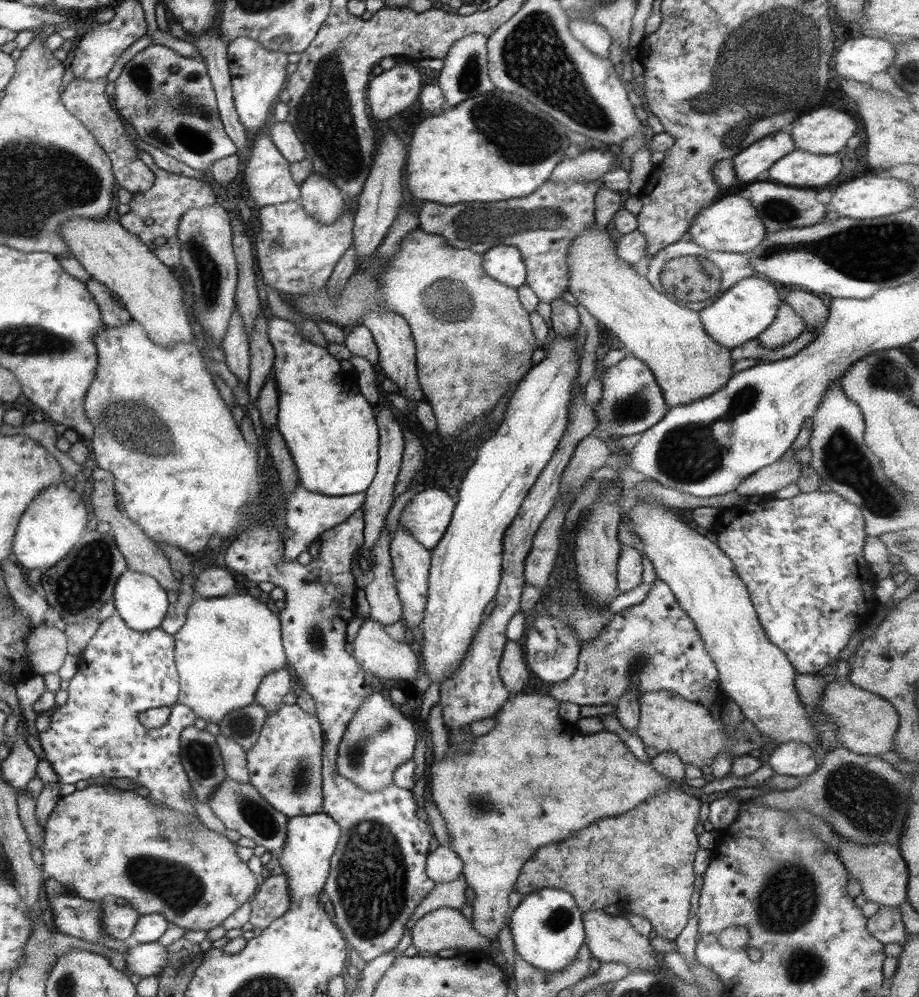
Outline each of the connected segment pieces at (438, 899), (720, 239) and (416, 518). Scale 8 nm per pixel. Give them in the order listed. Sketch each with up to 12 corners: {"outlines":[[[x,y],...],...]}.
{"outlines":[[[462,874],[437,884],[406,923],[406,932],[433,910],[460,910],[467,882]],[[745,194],[696,214],[691,241],[749,253],[768,234]],[[445,488],[416,492],[399,526],[424,549],[437,546],[456,498]]]}

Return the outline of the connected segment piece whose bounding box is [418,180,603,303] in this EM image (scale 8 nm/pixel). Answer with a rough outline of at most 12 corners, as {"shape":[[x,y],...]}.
{"shape":[[592,182],[504,201],[428,202],[454,248],[515,246],[542,302],[568,291],[569,244],[595,223]]}

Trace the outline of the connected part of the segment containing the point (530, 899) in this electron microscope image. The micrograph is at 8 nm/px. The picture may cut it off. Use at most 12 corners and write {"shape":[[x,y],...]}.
{"shape":[[544,888],[511,910],[517,954],[550,972],[587,942],[571,894]]}

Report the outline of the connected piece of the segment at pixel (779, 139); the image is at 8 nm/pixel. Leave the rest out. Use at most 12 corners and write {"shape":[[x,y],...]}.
{"shape":[[782,131],[754,142],[732,159],[740,182],[756,182],[790,150]]}

